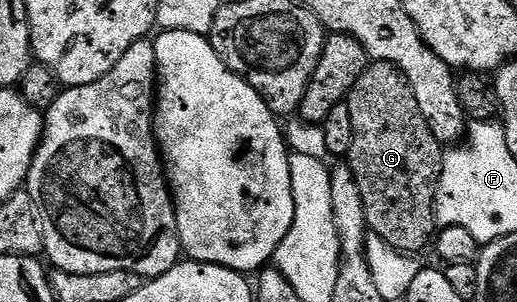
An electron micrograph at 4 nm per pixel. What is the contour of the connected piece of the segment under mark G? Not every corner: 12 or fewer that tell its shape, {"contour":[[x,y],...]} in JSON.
{"contour":[[376,61],[346,96],[369,232],[420,253],[445,148]]}

